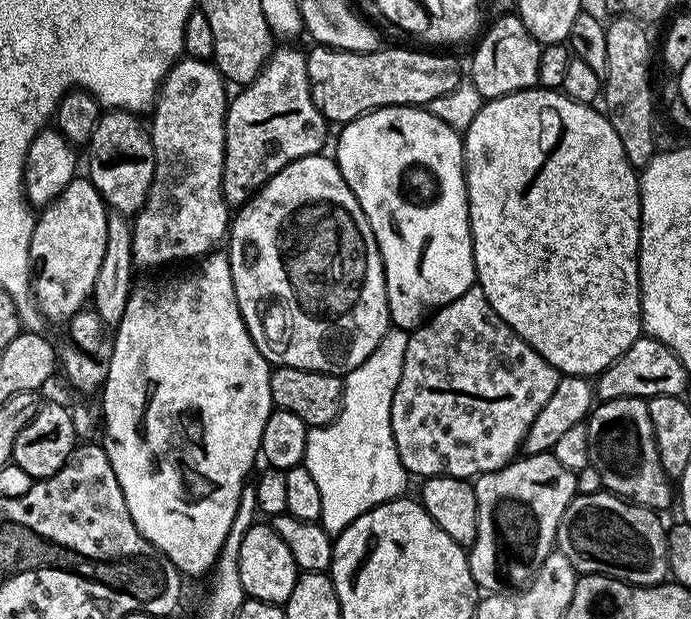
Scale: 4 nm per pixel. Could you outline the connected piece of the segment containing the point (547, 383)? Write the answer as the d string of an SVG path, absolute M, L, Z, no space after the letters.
M473 286L444 308L437 308L408 337L402 378L394 390L390 418L402 466L413 477L473 478L504 468L517 459L538 410L550 402L561 373L545 362L490 306L483 288Z

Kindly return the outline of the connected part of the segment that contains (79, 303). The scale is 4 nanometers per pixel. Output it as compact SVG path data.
M76 178L56 200L43 205L41 212L30 238L34 296L36 292L41 310L50 319L68 322L89 303L98 270L102 270L110 209L91 180Z

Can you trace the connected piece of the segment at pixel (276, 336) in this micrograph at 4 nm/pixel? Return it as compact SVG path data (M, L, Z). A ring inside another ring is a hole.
M317 154L298 158L290 162L270 182L235 213L230 224L230 235L226 240L226 255L232 267L232 285L236 291L236 301L244 324L248 327L254 346L267 358L269 365L281 368L301 368L315 372L331 372L347 374L353 372L382 342L388 332L388 295L384 281L384 259L376 245L374 234L370 230L370 222L350 186L342 178L340 167L328 154ZM308 200L334 200L344 206L354 206L354 216L360 222L362 234L350 236L344 242L343 252L330 252L330 260L318 260L318 248L324 248L326 236L314 236L314 240L306 240L306 248L314 252L306 252L306 260L314 260L316 272L342 272L338 261L344 260L343 273L350 280L348 284L356 284L356 298L344 310L334 310L334 316L326 318L326 324L320 326L310 322L300 314L300 294L292 280L290 270L282 272L276 252L276 232L282 220L299 204Z

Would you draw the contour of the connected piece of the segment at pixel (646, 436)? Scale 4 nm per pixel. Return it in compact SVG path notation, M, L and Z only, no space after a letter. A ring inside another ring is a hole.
M623 396L597 403L586 423L592 455L590 463L600 472L607 491L643 508L661 510L671 504L673 507L674 484L662 470L648 406L641 397Z

